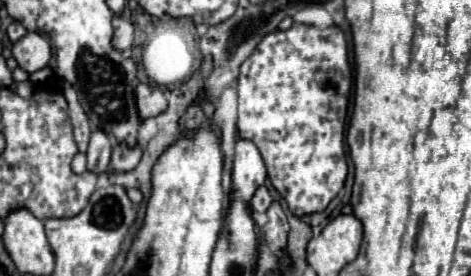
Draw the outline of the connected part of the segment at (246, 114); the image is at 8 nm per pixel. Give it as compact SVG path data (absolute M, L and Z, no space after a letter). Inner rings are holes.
M293 24L289 30L267 34L253 54L247 68L239 74L239 138L251 140L267 166L267 176L279 196L287 202L293 216L323 212L343 188L347 178L347 162L343 148L345 118L351 90L351 68L347 56L347 40L343 30L329 26L325 30L307 24Z

